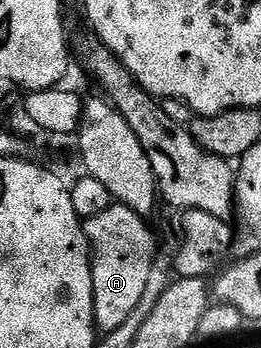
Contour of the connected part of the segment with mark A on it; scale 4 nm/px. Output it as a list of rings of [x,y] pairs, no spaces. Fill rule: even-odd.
[[[113,204],[97,216],[86,219],[87,245],[91,256],[95,324],[106,332],[121,328],[137,308],[141,296],[152,285],[151,269],[155,266],[155,234],[147,227],[148,219],[133,208]]]

